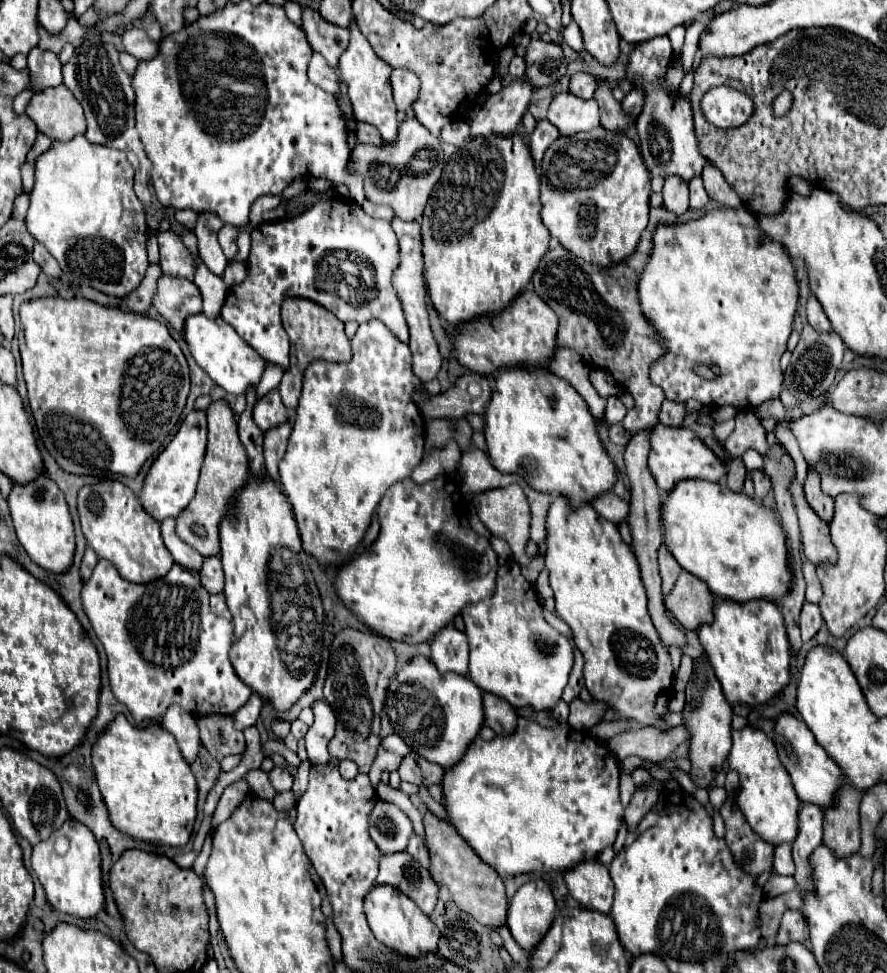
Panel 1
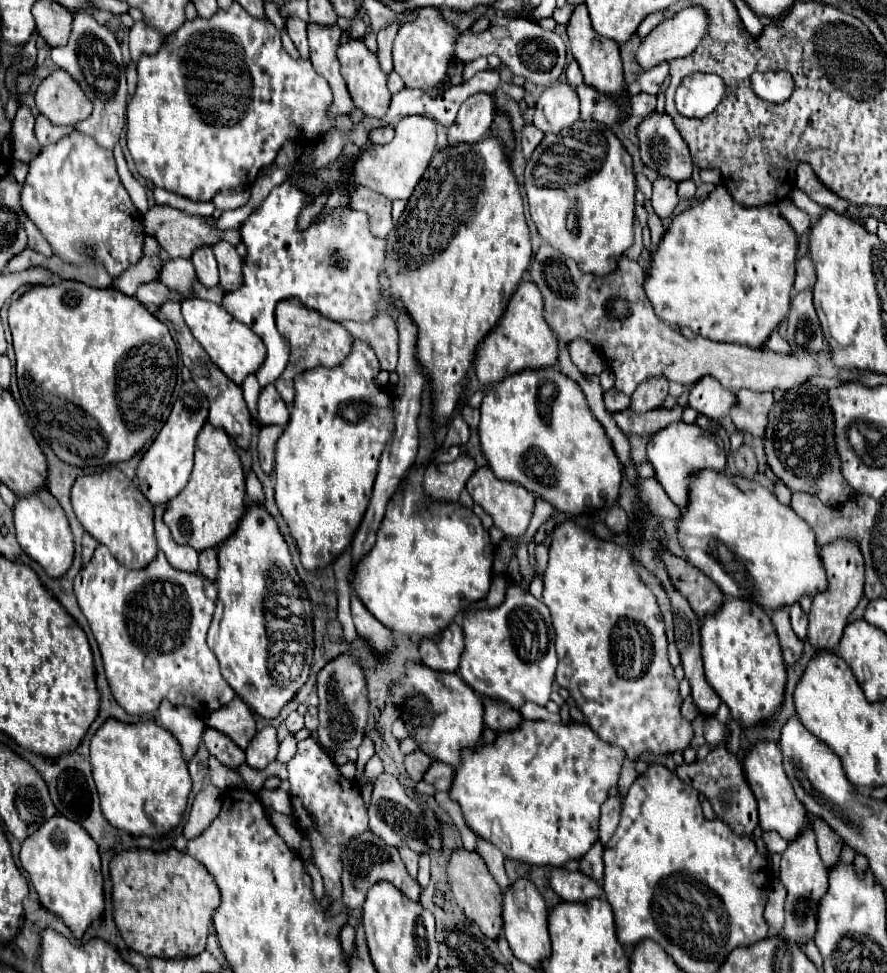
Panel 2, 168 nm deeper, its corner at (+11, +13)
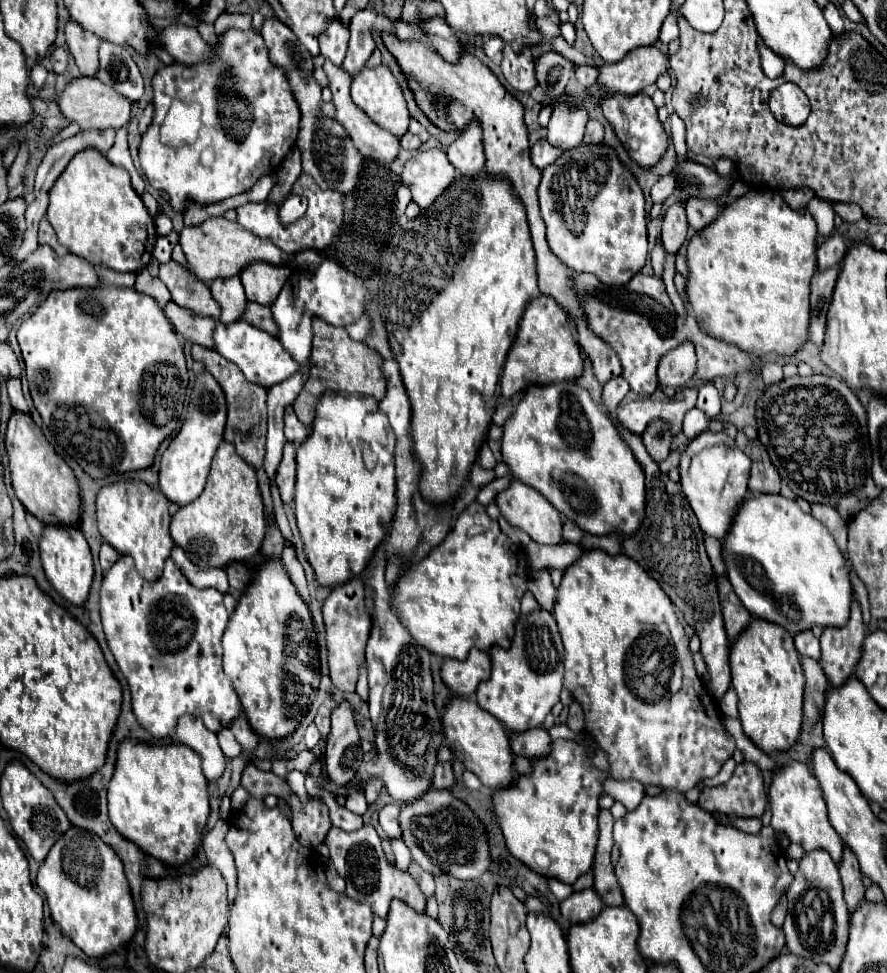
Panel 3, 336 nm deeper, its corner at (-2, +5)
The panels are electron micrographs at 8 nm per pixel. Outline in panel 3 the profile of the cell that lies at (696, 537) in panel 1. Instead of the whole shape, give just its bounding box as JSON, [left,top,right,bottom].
[723,493,853,633]

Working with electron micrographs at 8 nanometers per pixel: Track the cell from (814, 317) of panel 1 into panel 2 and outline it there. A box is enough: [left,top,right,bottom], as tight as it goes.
[794,255,816,293]

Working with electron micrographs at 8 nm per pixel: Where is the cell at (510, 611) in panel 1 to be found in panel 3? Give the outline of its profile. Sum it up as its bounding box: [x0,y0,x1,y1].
[475,611,563,733]

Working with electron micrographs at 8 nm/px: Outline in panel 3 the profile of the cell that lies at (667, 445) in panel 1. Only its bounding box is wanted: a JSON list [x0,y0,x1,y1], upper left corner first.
[679,431,751,541]

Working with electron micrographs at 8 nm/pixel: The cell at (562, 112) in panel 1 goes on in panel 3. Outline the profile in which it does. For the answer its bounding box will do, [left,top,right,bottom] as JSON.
[547,105,589,151]

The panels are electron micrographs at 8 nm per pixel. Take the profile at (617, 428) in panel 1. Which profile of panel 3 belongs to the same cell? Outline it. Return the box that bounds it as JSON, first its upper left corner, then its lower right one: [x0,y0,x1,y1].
[643,421,671,461]

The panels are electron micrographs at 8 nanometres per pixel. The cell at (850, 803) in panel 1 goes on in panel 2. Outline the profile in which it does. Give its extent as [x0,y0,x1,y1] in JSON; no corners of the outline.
[814,819,844,869]

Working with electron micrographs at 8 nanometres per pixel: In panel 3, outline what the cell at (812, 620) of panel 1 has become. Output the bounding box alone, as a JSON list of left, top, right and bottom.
[795,631,821,661]

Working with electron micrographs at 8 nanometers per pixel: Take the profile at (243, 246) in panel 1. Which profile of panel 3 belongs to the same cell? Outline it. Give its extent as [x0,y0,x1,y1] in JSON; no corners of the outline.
[139,29,299,213]

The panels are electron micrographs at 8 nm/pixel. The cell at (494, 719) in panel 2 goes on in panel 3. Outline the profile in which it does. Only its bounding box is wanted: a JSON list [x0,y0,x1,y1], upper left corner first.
[511,727,551,759]

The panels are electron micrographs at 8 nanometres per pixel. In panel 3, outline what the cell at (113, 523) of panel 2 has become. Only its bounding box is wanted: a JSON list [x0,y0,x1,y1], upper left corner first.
[97,481,175,581]

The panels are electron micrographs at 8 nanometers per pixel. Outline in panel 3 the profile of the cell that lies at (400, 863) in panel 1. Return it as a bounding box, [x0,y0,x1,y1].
[325,823,425,919]

